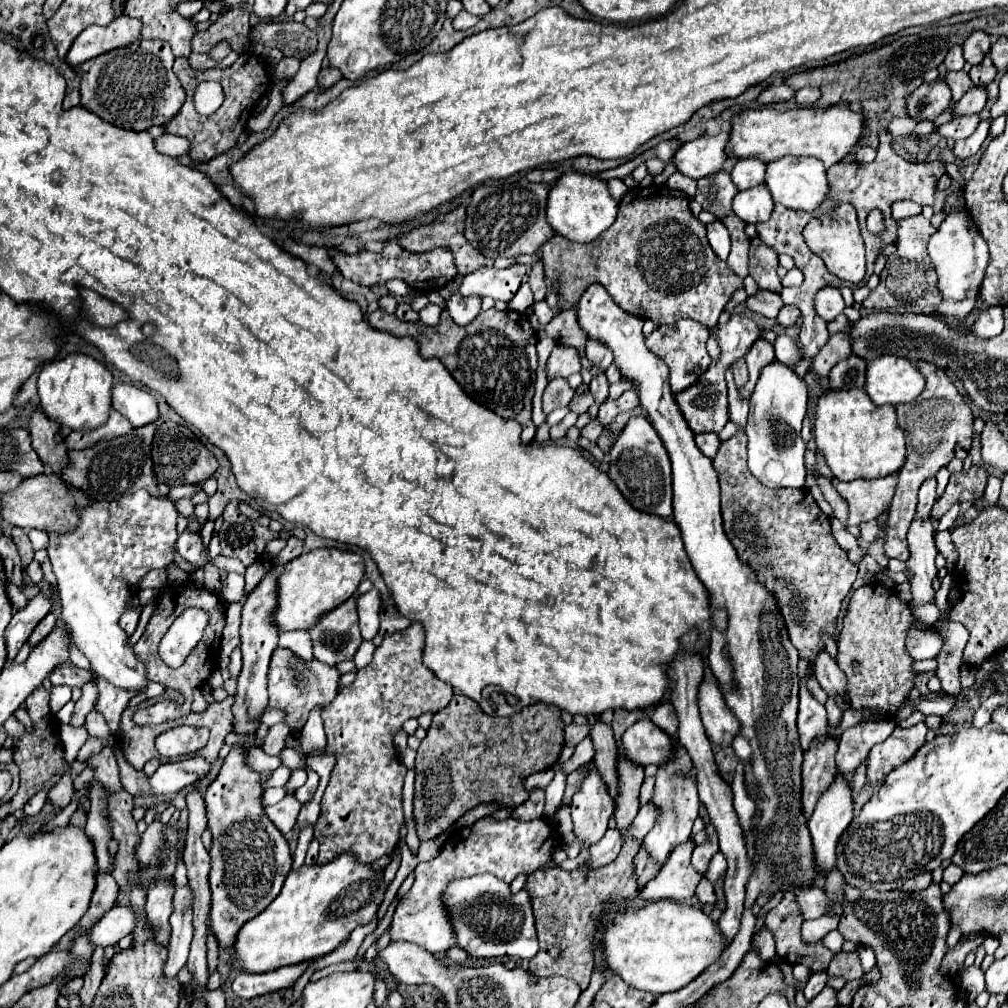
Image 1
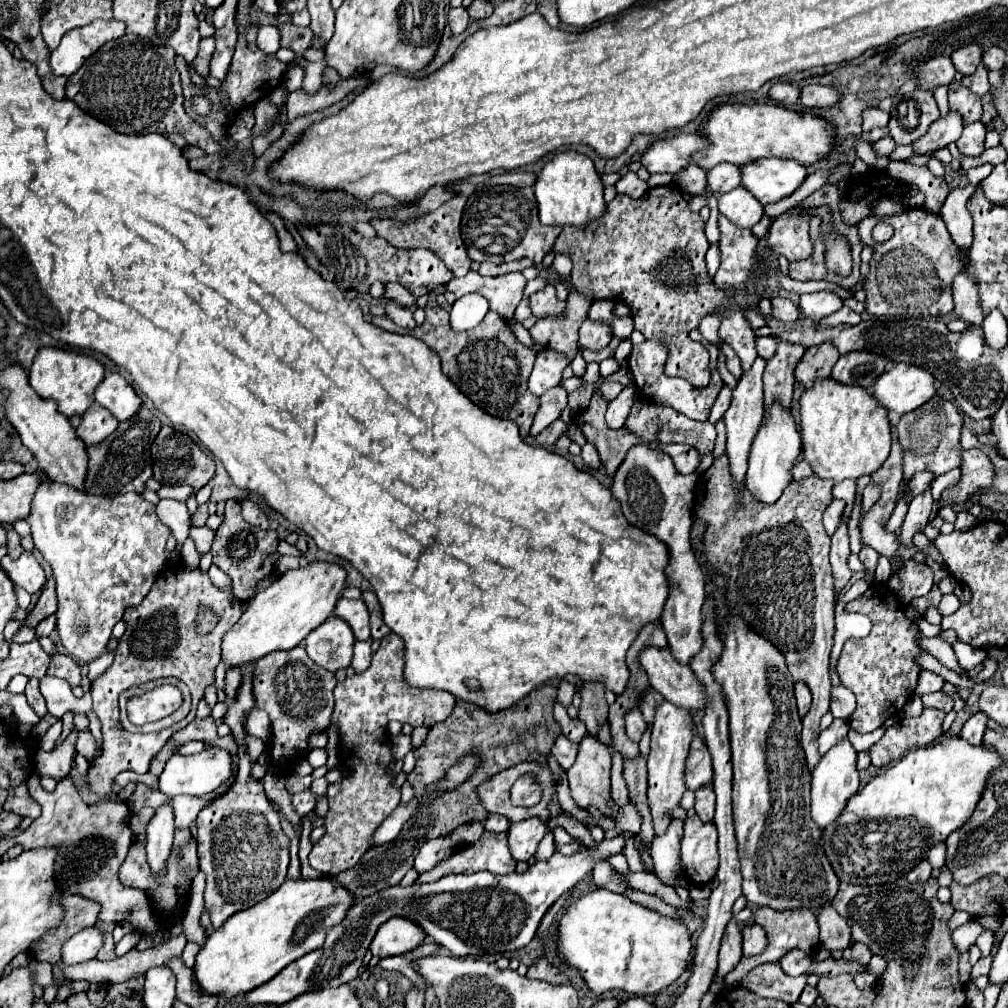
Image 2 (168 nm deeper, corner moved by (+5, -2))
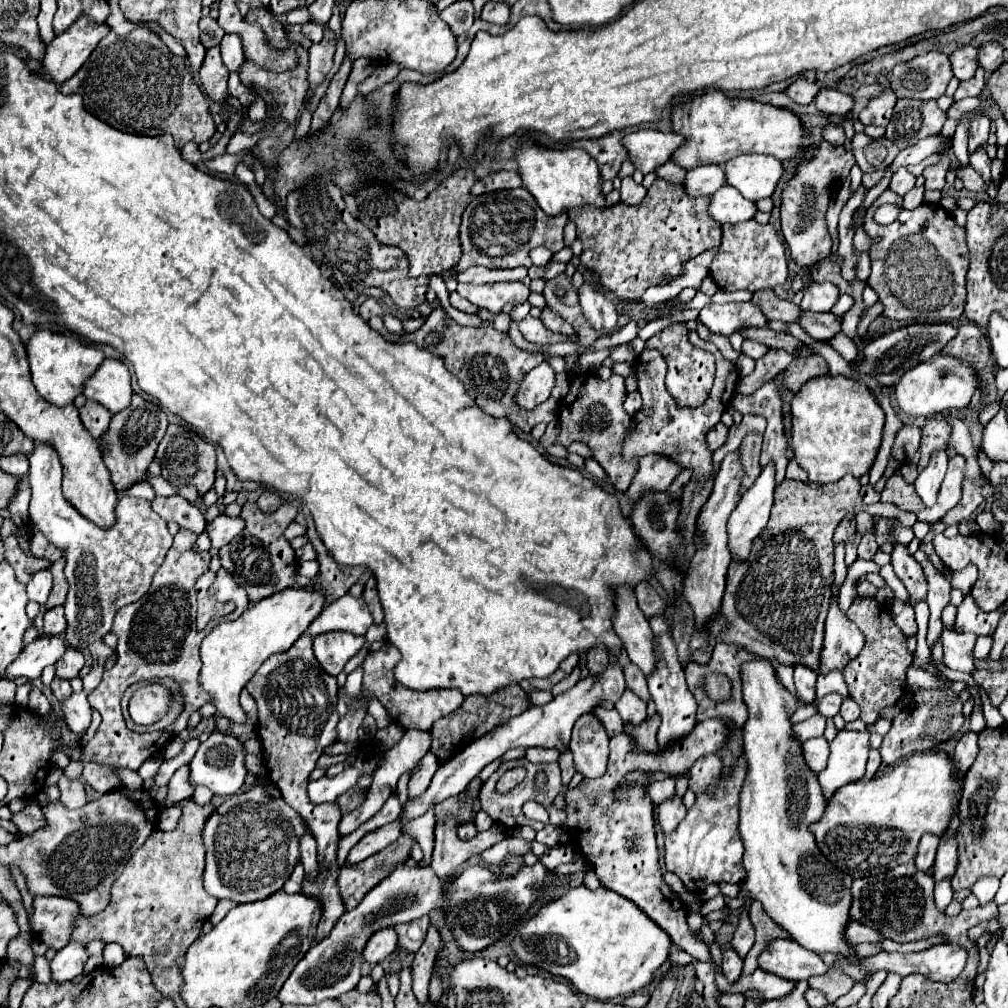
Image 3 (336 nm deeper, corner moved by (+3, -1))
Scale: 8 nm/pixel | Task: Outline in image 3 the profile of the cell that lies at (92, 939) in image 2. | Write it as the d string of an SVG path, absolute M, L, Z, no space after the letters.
M70 941L64 949L60 949L60 951L56 953L56 957L54 957L52 963L50 963L52 981L64 983L64 981L70 981L72 977L80 975L80 973L84 971L86 959L88 959L86 945Z

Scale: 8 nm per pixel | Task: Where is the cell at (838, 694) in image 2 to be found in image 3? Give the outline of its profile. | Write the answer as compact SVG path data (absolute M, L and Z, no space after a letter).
M844 699L842 707L840 707L840 715L844 717L844 721L856 721L860 715L860 707L858 703L854 703L854 699Z

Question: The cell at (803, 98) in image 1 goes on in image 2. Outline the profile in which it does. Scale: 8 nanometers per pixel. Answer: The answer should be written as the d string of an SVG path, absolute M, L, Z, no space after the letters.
M806 86L800 94L800 104L806 108L830 108L838 102L838 92L832 86Z

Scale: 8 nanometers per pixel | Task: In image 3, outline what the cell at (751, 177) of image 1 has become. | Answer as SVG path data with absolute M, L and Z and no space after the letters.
M718 165L690 169L684 179L684 187L686 187L688 195L694 195L694 197L712 195L722 185L726 185L726 175Z

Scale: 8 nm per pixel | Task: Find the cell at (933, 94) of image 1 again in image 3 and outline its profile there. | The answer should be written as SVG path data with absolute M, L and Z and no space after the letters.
M898 99L886 127L886 139L896 143L898 149L906 149L928 135L940 133L944 121L946 113L936 105L936 101Z

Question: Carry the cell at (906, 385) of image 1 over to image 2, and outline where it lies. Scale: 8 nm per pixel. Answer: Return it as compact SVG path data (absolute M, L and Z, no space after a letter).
M900 362L890 372L884 372L870 392L886 410L908 414L936 398L938 386L928 370Z

